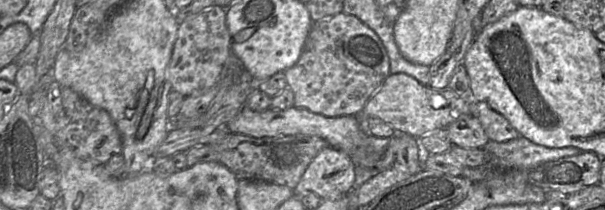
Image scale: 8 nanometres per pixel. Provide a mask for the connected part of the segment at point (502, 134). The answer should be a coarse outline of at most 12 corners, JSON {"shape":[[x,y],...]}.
{"shape":[[472,100],[471,115],[491,142],[520,137],[509,121],[485,102]]}

